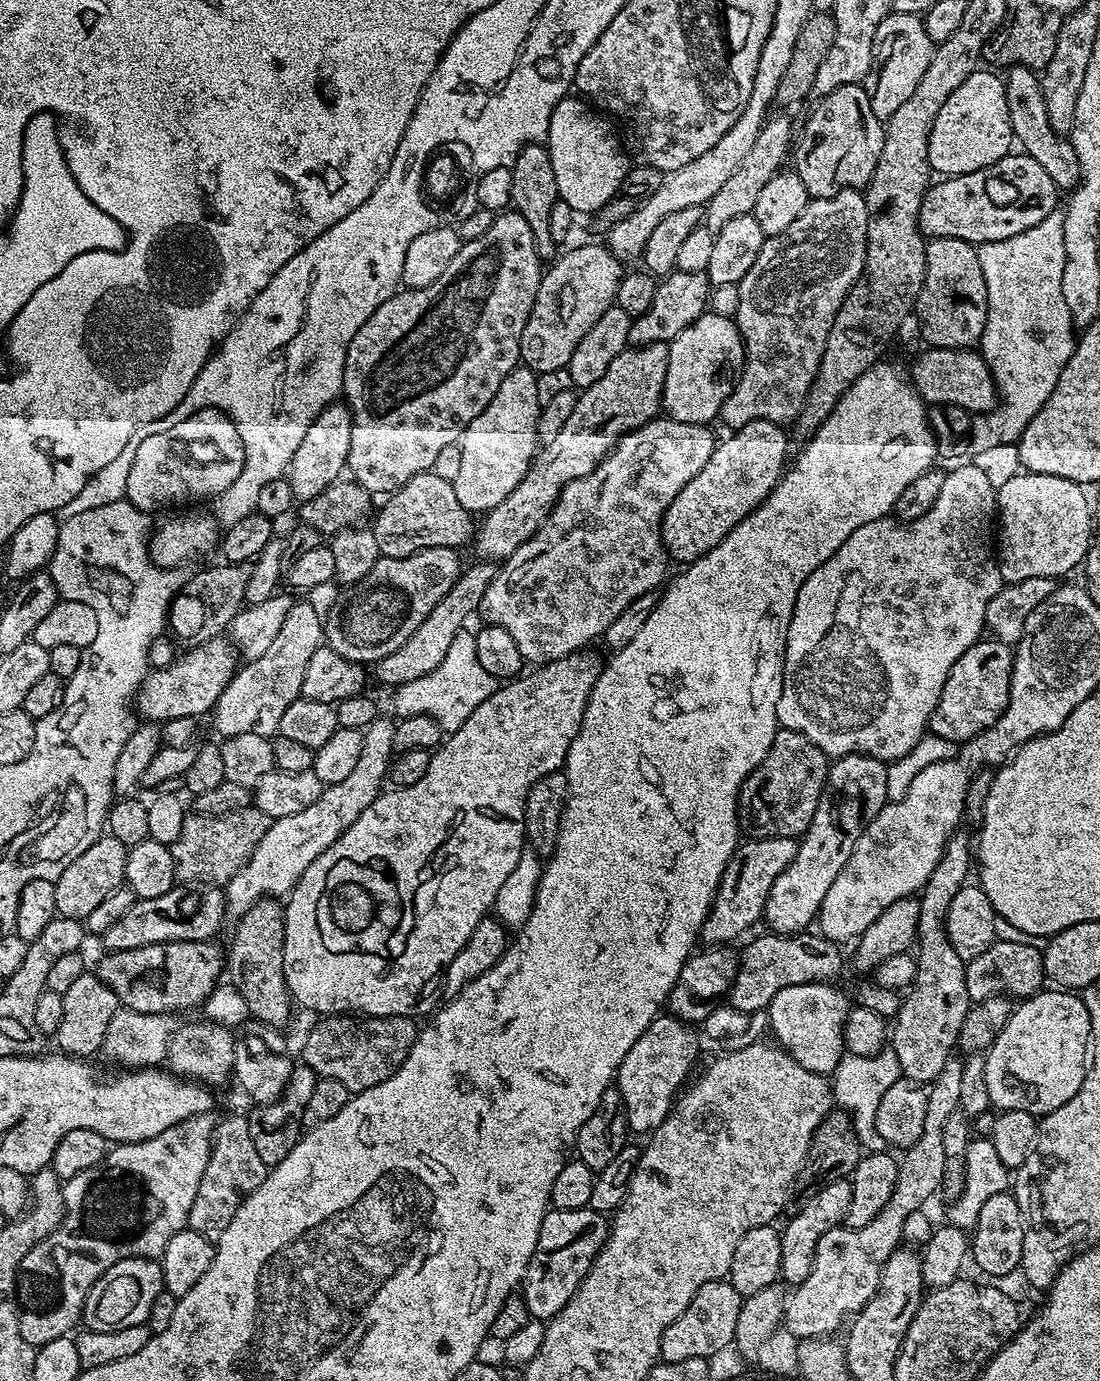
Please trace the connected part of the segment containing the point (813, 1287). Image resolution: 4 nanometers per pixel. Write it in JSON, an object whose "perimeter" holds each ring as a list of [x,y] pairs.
{"perimeter":[[[963,1059],[948,1060],[946,1066],[942,1066],[942,1074],[927,1085],[926,1126],[922,1126],[922,1138],[918,1138],[918,1142],[899,1157],[894,1194],[890,1194],[890,1202],[882,1206],[878,1218],[874,1218],[874,1222],[866,1222],[866,1226],[861,1228],[831,1228],[818,1238],[814,1270],[810,1270],[810,1278],[806,1278],[806,1282],[791,1289],[784,1306],[783,1327],[788,1327],[789,1334],[796,1336],[797,1341],[831,1337],[840,1323],[843,1325],[849,1317],[864,1309],[866,1302],[870,1302],[878,1290],[886,1258],[901,1247],[906,1218],[911,1211],[923,1209],[924,1203],[935,1192],[941,1191],[948,1161],[946,1149],[942,1147],[942,1126],[946,1126],[946,1118],[959,1109],[963,1069]]]}

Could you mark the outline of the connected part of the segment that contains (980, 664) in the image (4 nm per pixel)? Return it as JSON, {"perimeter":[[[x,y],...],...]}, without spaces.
{"perimeter":[[[995,638],[977,640],[950,670],[946,686],[942,686],[942,698],[934,706],[930,732],[953,742],[974,738],[984,728],[994,726],[1006,710],[1010,698],[1013,649]]]}

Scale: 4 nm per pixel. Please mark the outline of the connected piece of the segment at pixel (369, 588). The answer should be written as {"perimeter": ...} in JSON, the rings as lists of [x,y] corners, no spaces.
{"perimeter":[[[427,548],[406,558],[381,556],[370,566],[370,574],[357,584],[347,585],[328,616],[326,612],[323,643],[334,654],[365,666],[394,654],[422,626],[426,614],[446,598],[446,590],[454,586],[462,571],[460,555],[454,548]]]}

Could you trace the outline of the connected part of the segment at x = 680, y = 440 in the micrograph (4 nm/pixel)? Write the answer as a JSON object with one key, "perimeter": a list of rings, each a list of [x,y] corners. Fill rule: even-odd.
{"perimeter":[[[657,418],[651,420],[649,424],[644,424],[641,428],[635,428],[634,431],[626,433],[613,446],[611,454],[593,472],[564,487],[562,494],[556,500],[556,505],[550,510],[546,522],[538,530],[538,534],[534,534],[534,538],[530,538],[522,546],[518,546],[518,550],[514,550],[514,554],[499,565],[494,582],[490,582],[484,595],[482,616],[485,616],[483,619],[487,623],[497,624],[502,626],[502,630],[507,630],[514,638],[515,644],[518,645],[518,650],[522,650],[525,661],[529,665],[549,664],[572,652],[587,649],[591,645],[588,643],[595,636],[596,639],[603,637],[606,626],[610,626],[610,622],[614,622],[614,618],[618,618],[618,614],[622,614],[622,610],[626,610],[626,606],[630,606],[630,602],[634,602],[634,598],[642,598],[642,594],[647,592],[656,592],[665,583],[664,575],[668,572],[670,557],[664,551],[664,539],[660,533],[662,518],[666,514],[670,502],[674,502],[674,498],[678,498],[678,490],[682,490],[682,486],[686,486],[686,482],[690,482],[690,478],[694,478],[694,474],[698,474],[698,470],[702,470],[702,466],[706,466],[706,462],[710,462],[710,454],[718,443],[717,437],[712,437],[712,430],[706,424],[687,424],[677,420]]]}

